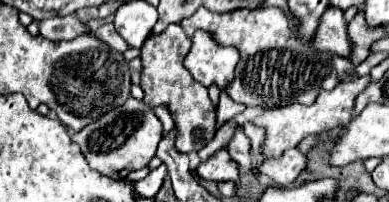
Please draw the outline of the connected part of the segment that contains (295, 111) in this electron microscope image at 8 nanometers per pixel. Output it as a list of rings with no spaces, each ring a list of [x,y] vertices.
[[[361,76],[361,78],[353,78],[353,80],[345,80],[339,86],[335,86],[333,90],[321,90],[315,98],[313,104],[305,106],[305,104],[287,104],[287,106],[277,106],[277,108],[269,108],[263,116],[255,118],[253,122],[257,126],[263,126],[267,130],[267,140],[265,140],[265,156],[273,156],[279,158],[285,150],[289,148],[297,148],[299,142],[307,136],[313,134],[323,134],[323,132],[331,132],[331,130],[347,130],[351,118],[353,118],[353,106],[355,106],[355,98],[367,88],[367,84],[371,82],[371,76]]]

